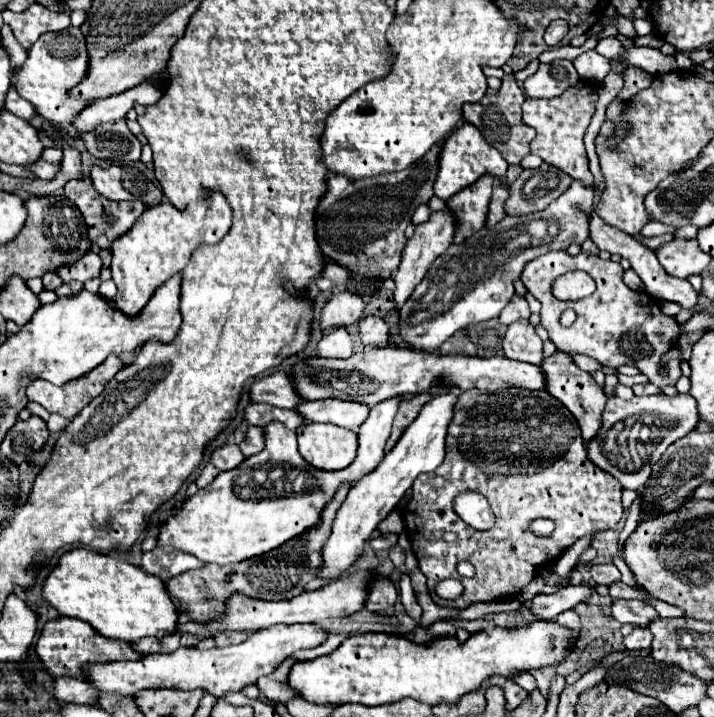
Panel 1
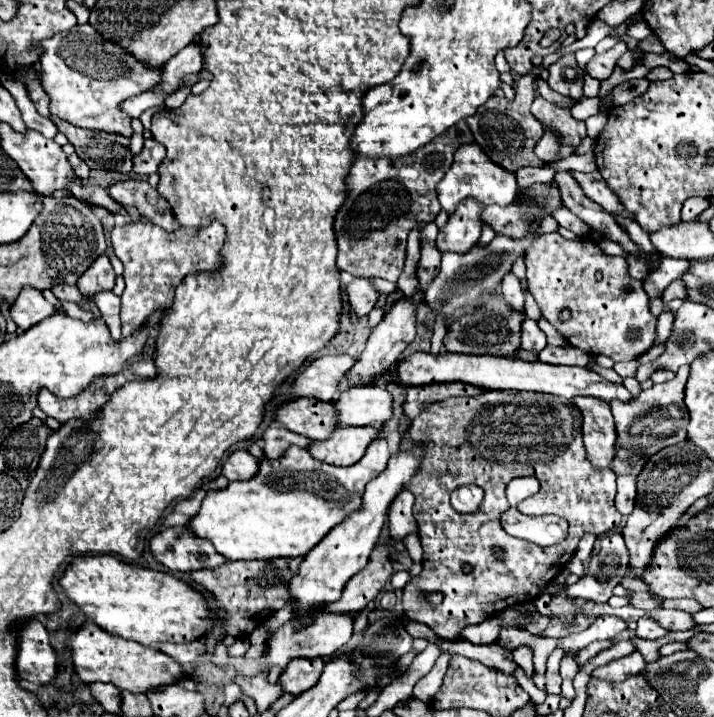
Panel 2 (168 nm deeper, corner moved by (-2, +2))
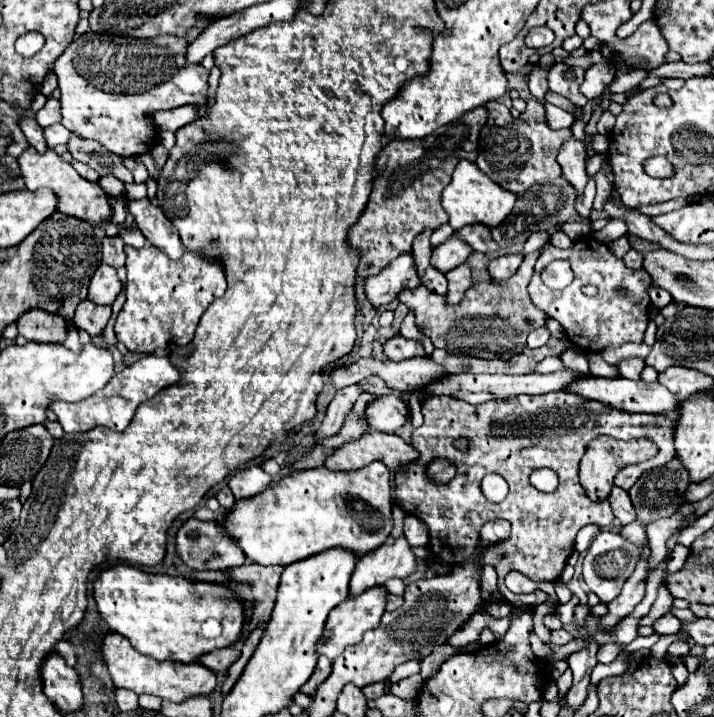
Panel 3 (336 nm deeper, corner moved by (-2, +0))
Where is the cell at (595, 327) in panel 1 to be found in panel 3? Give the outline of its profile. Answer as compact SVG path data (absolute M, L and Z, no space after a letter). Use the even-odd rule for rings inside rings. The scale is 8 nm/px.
M581 238L573 242L569 250L561 250L555 246L545 246L543 254L535 264L535 274L529 282L529 296L537 308L547 312L553 320L557 320L567 340L581 352L601 352L607 346L621 346L625 342L643 342L645 328L649 324L649 296L647 288L651 278L643 270L627 268L617 256L609 252L609 248L595 238ZM553 260L571 262L571 270L575 272L575 280L565 290L551 290L541 282L541 270ZM593 284L599 294L587 298L581 292L581 286Z

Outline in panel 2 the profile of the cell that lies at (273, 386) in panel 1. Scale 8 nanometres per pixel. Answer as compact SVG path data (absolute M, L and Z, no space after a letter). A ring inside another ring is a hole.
M321 356L305 366L305 370L291 384L291 400L319 398L331 402L337 396L337 384L355 364L355 356Z

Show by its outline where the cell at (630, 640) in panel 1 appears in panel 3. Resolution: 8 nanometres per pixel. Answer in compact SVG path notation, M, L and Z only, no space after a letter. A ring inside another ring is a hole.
M669 612L669 614L665 614L663 618L659 618L653 628L655 628L659 634L677 634L677 632L681 630L681 620L675 618L675 616Z

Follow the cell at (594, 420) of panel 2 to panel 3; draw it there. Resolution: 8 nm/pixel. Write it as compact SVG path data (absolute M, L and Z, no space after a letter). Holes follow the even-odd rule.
M597 436L589 446L587 446L587 452L585 456L581 458L581 468L579 468L579 480L581 480L581 486L585 488L587 496L591 500L607 500L609 494L611 494L611 488L613 488L613 478L619 470L623 470L625 466L631 466L631 464L639 464L639 462L645 462L649 458L653 458L657 454L657 444L651 442L651 440L632 440L630 442L624 442L615 440L611 436Z

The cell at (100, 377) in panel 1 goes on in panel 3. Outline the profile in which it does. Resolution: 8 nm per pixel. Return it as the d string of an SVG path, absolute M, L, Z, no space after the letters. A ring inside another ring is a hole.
M143 356L135 364L127 366L123 372L115 374L109 384L99 390L95 396L89 396L87 400L81 402L55 402L51 404L51 410L57 414L59 424L63 426L65 432L77 434L77 432L89 432L95 426L107 426L115 432L121 432L129 426L137 406L149 398L153 398L159 390L175 384L179 380L179 370L169 362L169 356Z

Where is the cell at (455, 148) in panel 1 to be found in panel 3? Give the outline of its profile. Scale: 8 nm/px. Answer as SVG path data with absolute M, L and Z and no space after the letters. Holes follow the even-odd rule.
M461 160L453 172L451 184L443 190L443 208L449 214L449 224L453 230L459 230L469 224L483 224L487 228L499 226L511 212L517 196L511 196L511 192L503 192L499 184L491 182L489 176L483 176L479 168L467 160Z

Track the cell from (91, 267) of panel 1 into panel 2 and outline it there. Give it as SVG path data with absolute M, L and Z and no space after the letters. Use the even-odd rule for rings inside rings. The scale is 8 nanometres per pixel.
M103 254L99 256L89 270L85 270L77 282L77 288L81 290L83 296L93 296L101 290L113 290L115 286L115 272L109 264L109 258Z

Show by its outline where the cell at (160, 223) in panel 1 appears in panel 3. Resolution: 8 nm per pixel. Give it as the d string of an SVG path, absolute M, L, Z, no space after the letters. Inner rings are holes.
M125 246L127 252L127 300L115 320L117 340L123 342L131 352L151 354L167 344L187 346L193 340L193 332L207 310L207 306L225 294L227 282L223 268L217 260L195 256L185 252L183 260L171 260L153 246L135 250Z

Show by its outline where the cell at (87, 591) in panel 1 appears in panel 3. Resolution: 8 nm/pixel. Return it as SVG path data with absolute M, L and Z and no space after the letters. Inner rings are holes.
M119 564L95 580L95 602L113 632L125 636L139 652L155 660L181 664L235 644L243 630L243 598L213 582L191 582L181 576L151 574Z

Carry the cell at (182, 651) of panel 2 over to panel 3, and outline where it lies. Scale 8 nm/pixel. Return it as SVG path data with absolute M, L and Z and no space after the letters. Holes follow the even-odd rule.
M231 646L231 648L225 648L225 650L219 650L219 652L213 652L213 654L207 654L207 656L201 656L199 662L215 672L227 672L229 666L241 656L241 650Z

